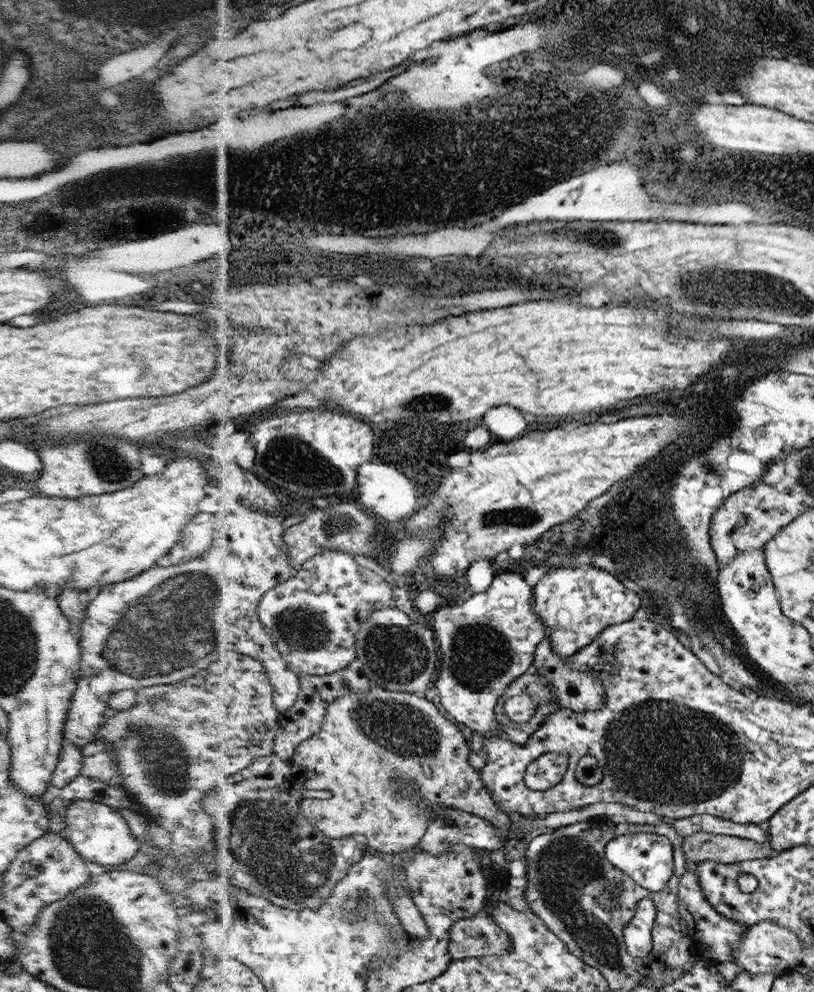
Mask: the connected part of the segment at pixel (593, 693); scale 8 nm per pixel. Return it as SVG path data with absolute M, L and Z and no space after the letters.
M546 637L538 646L534 669L548 683L552 695L557 698L563 711L586 714L601 709L605 704L605 684L600 683L600 679L598 679L598 675L595 672L572 671L565 665L568 660L569 658L564 658L558 655L558 652L554 651L554 644Z

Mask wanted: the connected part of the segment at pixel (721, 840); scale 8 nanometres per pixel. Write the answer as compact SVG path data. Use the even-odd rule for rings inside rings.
M695 832L683 839L683 853L688 863L716 861L734 864L754 859L776 856L775 850L766 843L748 838Z

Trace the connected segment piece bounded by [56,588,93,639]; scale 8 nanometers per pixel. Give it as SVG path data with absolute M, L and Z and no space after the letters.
M63 588L57 596L61 611L69 620L73 635L79 639L81 636L81 624L86 618L87 606L92 599L92 591L79 588Z

